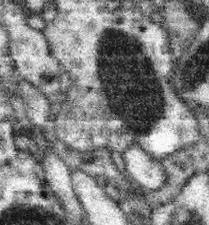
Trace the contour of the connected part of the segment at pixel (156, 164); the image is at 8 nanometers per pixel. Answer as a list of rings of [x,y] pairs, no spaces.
[[[137,143],[121,150],[123,167],[133,180],[147,188],[159,188],[164,181],[161,162],[153,160]]]

